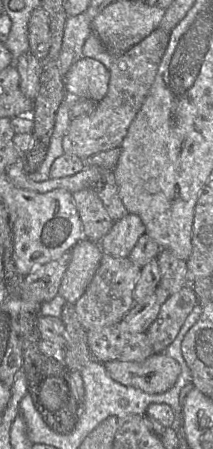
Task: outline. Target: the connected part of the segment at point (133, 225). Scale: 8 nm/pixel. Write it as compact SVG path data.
M128 213L114 222L111 230L102 238L99 245L103 253L114 257L128 257L144 233L146 233L146 227L141 218L136 214Z

